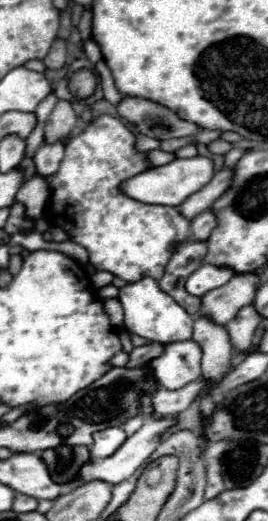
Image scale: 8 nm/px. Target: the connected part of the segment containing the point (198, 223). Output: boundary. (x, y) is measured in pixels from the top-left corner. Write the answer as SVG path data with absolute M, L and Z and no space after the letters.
M204 211L190 221L190 227L196 241L208 241L212 229L216 227L216 217L212 215L212 211Z

